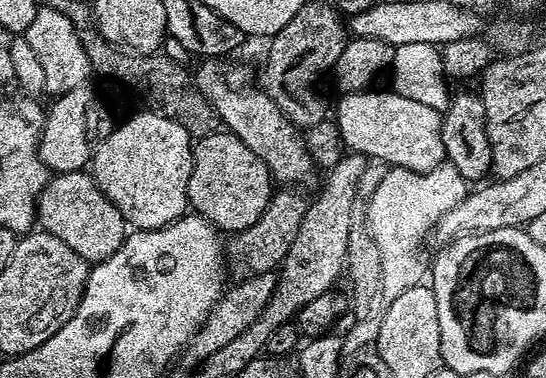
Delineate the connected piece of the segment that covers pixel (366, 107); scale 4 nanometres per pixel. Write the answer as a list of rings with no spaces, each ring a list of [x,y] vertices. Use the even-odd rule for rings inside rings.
[[[396,91],[389,93],[347,93],[338,96],[337,114],[335,120],[339,127],[339,135],[343,139],[346,150],[355,153],[364,153],[374,162],[386,161],[386,166],[409,168],[413,172],[427,173],[437,168],[445,161],[445,144],[441,134],[442,110],[432,109],[424,103],[415,103],[415,99],[407,99]]]

